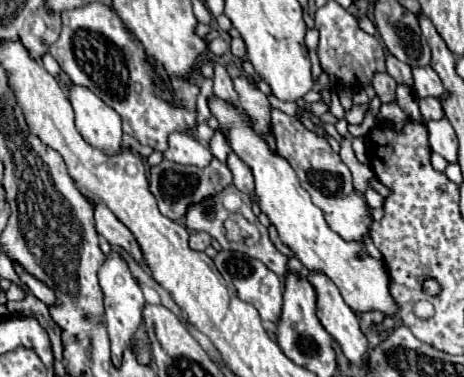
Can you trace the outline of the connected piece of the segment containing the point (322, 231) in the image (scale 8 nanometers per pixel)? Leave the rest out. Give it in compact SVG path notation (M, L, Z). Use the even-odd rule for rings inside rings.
M211 96L207 102L209 102L209 110L219 120L219 128L225 132L231 150L251 168L255 178L255 198L259 202L261 212L267 214L267 218L275 226L279 238L299 256L299 260L307 270L325 272L339 288L343 300L349 304L351 310L385 312L385 322L377 326L375 332L393 330L397 326L397 318L395 318L397 304L393 304L393 298L389 296L389 280L387 280L385 264L369 256L361 244L349 244L341 240L341 236L337 236L337 232L333 232L327 226L323 212L311 202L309 194L301 188L291 164L283 156L271 152L269 144L253 130L251 118L241 108L217 96Z

